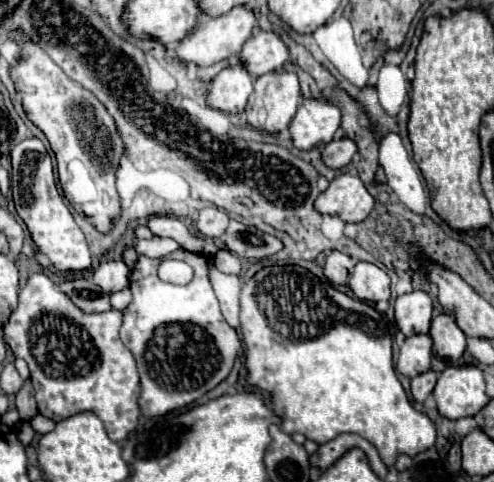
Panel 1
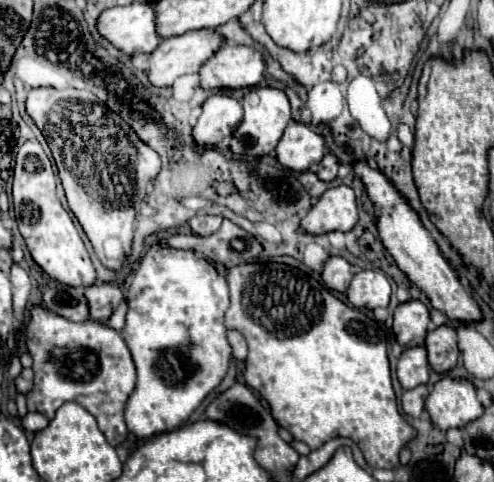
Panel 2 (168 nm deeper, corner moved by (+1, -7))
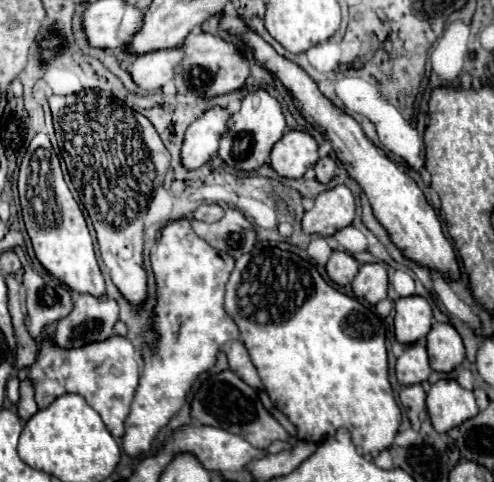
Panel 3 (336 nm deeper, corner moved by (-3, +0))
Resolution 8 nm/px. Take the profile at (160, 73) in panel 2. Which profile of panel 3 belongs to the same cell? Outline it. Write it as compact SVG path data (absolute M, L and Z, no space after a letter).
M180 47L138 55L130 67L134 83L146 91L164 87L168 81L174 79L174 67L182 59L182 55L184 53Z

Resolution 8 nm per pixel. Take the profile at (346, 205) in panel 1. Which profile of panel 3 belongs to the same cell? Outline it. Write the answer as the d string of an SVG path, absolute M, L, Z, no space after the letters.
M346 185L322 191L314 199L314 207L304 213L302 229L310 235L318 233L322 237L330 237L352 223L354 209L354 195Z

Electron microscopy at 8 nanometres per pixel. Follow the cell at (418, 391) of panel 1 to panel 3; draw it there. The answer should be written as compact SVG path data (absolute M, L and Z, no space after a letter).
M422 385L402 387L402 391L400 391L400 403L402 403L402 407L406 409L408 419L410 419L414 431L420 429L420 419L418 419L418 415L420 415L420 411L426 409L424 399L426 399L426 393L424 393Z

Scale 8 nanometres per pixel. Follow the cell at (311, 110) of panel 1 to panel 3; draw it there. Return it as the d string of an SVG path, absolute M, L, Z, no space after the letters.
M288 131L270 155L270 167L288 179L300 179L318 161L318 145L306 131Z

